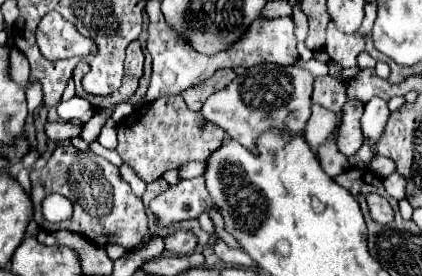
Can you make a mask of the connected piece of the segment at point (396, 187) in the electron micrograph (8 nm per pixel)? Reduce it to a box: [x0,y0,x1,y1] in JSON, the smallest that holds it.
[383,172,405,200]

